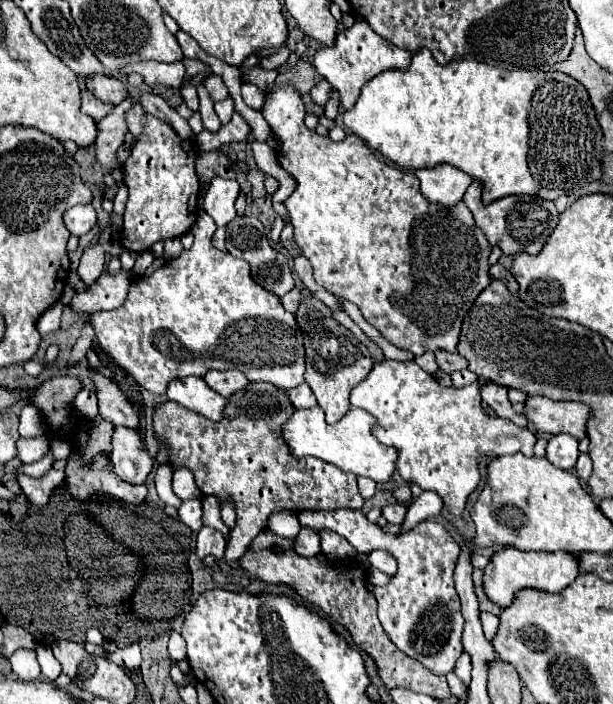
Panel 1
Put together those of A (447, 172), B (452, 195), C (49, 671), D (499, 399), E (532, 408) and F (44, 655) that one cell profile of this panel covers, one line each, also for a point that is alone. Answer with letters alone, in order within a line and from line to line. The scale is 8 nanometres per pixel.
A B
C F
D
E

